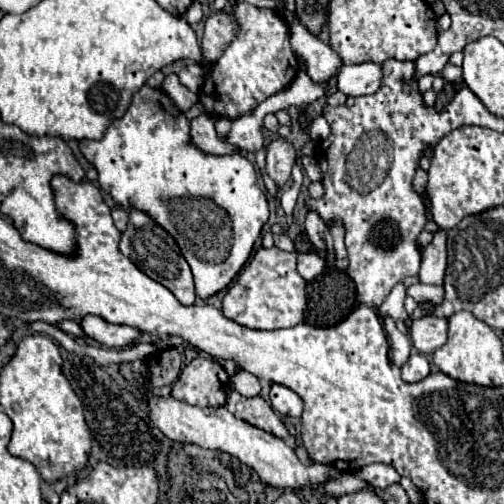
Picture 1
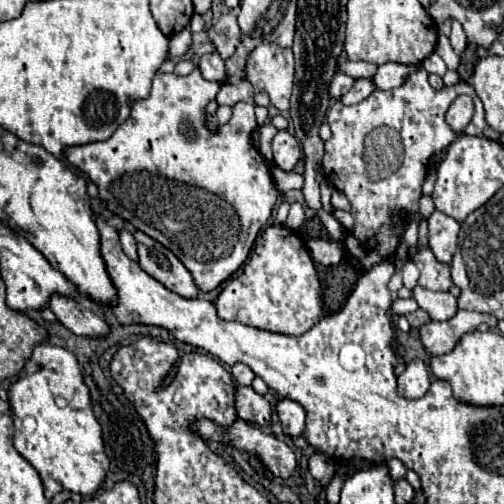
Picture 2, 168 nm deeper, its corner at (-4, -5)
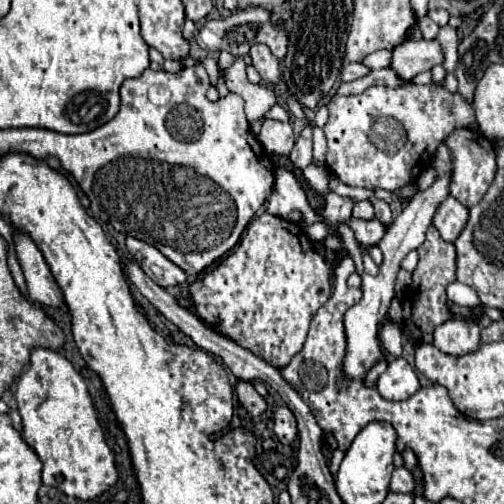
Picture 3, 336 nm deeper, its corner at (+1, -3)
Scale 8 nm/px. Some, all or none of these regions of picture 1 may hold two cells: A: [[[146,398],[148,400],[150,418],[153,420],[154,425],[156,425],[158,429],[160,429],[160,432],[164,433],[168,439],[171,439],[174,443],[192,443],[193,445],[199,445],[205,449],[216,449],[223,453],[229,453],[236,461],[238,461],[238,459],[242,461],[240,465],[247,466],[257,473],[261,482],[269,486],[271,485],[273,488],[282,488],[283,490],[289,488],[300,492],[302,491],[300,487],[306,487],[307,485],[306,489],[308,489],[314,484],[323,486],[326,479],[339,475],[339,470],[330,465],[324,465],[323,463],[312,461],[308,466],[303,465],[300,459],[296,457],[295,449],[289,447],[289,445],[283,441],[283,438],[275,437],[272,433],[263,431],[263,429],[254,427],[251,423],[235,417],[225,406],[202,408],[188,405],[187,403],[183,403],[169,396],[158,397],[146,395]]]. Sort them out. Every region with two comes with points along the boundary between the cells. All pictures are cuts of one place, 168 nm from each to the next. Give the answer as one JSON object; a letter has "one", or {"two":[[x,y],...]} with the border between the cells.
{"A":"one"}

